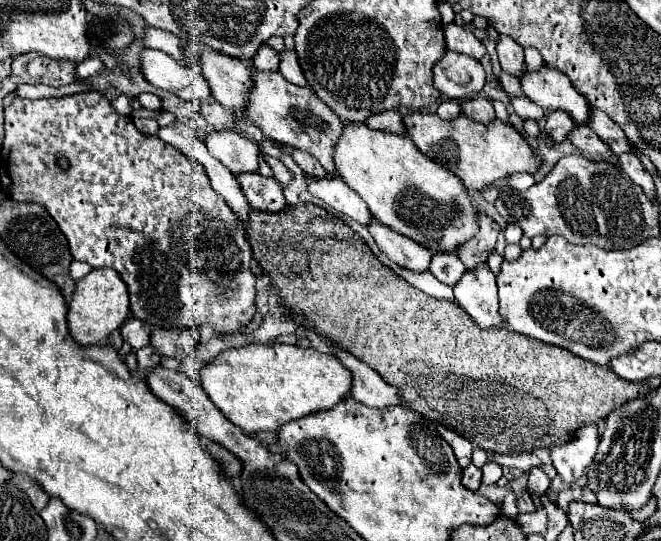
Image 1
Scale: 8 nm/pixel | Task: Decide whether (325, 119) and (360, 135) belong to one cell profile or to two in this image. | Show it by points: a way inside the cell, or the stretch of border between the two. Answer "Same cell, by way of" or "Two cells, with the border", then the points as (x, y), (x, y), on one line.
Two cells, with the border (340, 177), (340, 174), (337, 172), (333, 156), (339, 138), (342, 136), (343, 130), (345, 129), (345, 126), (347, 124)

